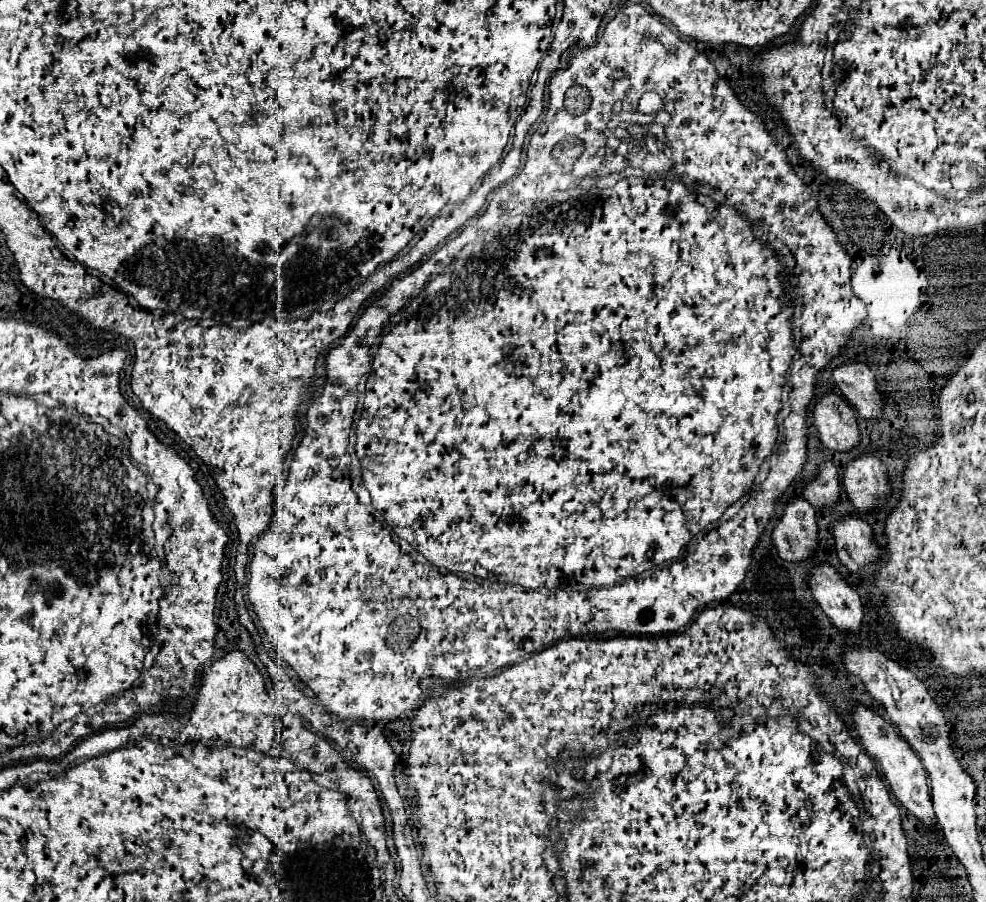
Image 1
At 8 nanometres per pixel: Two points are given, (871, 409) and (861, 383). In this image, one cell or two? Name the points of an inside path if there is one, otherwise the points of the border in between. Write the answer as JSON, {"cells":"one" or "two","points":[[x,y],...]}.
{"cells":"one","points":[[870,404]]}

